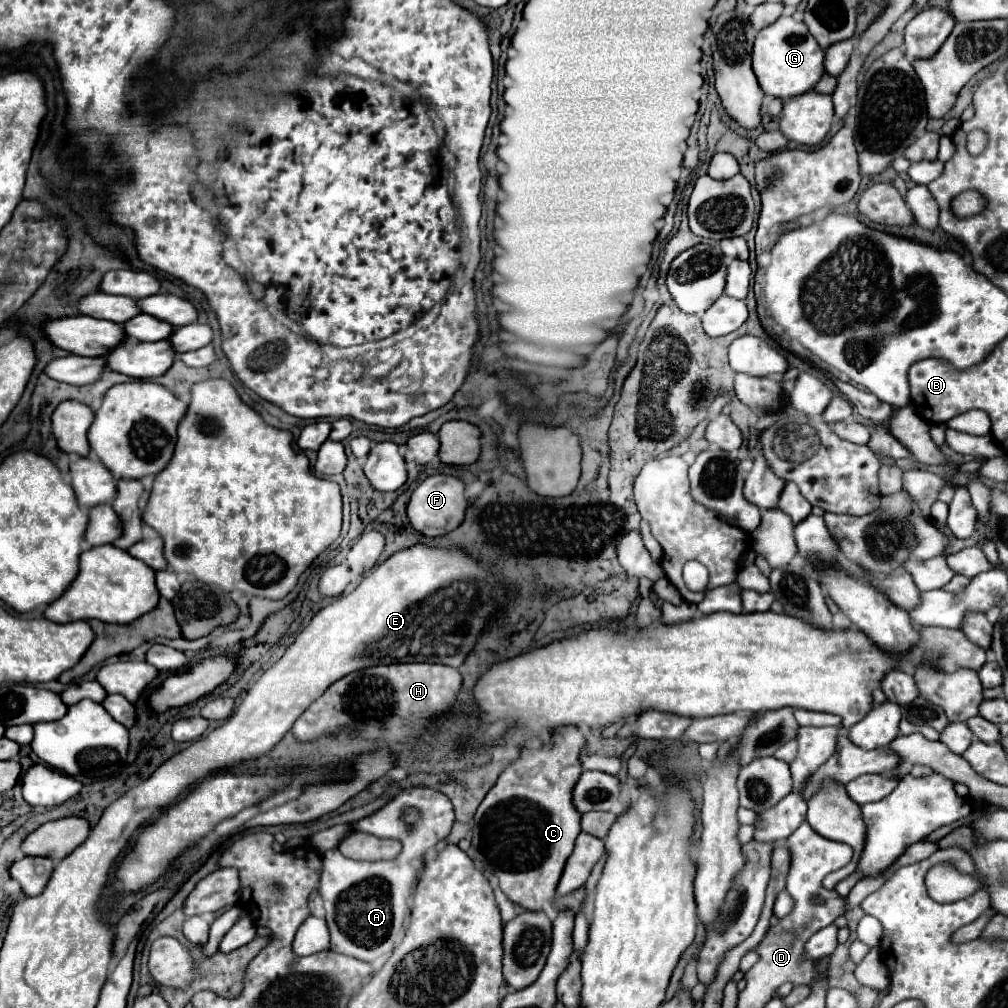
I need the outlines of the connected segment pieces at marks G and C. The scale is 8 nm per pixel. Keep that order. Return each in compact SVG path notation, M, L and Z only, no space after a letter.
M782 15L776 23L772 23L756 35L752 69L766 95L790 99L806 91L812 91L818 79L824 75L824 51L818 47L816 39L810 35L804 23Z
M562 727L554 731L548 743L540 749L522 749L520 759L514 761L496 781L496 785L488 791L484 801L480 803L474 815L474 835L476 849L488 861L488 871L498 875L500 889L524 909L536 911L542 909L542 903L552 901L556 897L556 885L562 875L564 863L574 849L574 841L580 833L580 813L574 811L574 803L570 799L570 791L574 791L574 783L578 775L582 775L580 751L586 745L586 739L578 727Z

